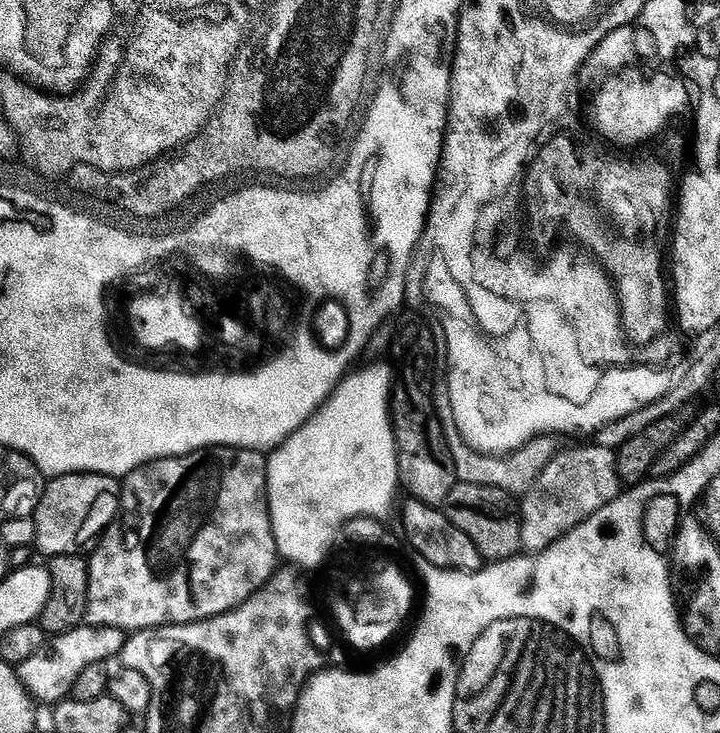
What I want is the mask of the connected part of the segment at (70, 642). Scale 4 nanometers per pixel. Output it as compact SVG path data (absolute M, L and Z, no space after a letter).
M73 626L67 632L53 635L39 652L26 658L17 667L18 676L33 701L55 706L61 700L69 699L71 692L68 691L79 682L80 675L87 668L92 668L111 656L112 659L119 657L120 651L124 649L125 633L119 628L83 627Z

